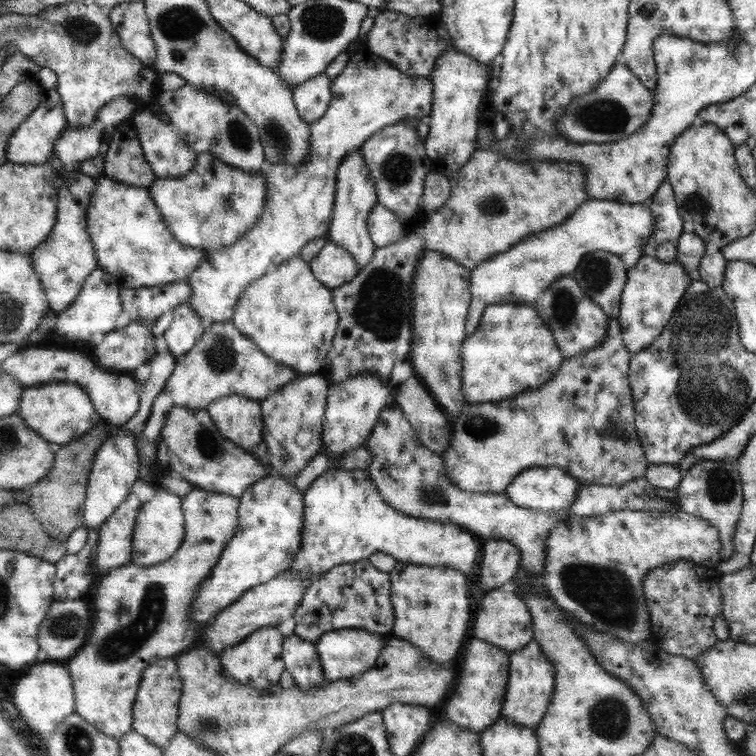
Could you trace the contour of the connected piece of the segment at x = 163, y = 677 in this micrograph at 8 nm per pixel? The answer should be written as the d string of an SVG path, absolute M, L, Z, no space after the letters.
M175 658L154 659L142 673L133 707L132 729L148 742L163 748L177 734L179 701L182 694L182 681Z

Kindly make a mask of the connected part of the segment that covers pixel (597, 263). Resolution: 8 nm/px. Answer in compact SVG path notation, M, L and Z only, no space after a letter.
M602 250L586 254L571 275L584 295L598 303L608 318L619 318L622 292L628 283L620 257Z

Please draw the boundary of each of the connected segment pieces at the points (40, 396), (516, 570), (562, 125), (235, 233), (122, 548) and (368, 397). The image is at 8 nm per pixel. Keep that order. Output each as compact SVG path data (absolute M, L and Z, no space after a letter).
M52 382L25 387L20 395L20 408L17 414L26 422L28 428L40 434L54 448L68 444L92 427L104 424L88 394L79 386L68 382Z
M506 540L482 541L482 562L480 562L480 584L484 593L488 590L514 589L514 582L522 573L520 550Z
M618 59L618 62L612 65L610 74L606 75L596 88L592 87L592 91L572 98L572 103L564 107L562 115L556 121L556 130L560 137L576 144L619 141L630 136L650 119L652 105L653 91L640 82L623 60Z
M210 152L197 153L197 163L188 174L175 179L157 178L148 187L150 196L156 204L164 225L176 242L183 246L200 250L218 250L221 252L228 246L233 246L242 234L262 215L264 201L266 201L266 178L261 174L246 174L238 168L232 168L224 162L220 162Z
M134 492L128 495L126 501L98 528L99 545L94 555L94 572L98 577L131 563L134 525L142 503Z
M361 372L360 375L328 386L322 442L332 462L342 462L348 450L365 446L364 442L370 438L376 422L380 420L378 414L395 403L394 388L389 384L391 382L382 381L377 375L372 375L372 372Z

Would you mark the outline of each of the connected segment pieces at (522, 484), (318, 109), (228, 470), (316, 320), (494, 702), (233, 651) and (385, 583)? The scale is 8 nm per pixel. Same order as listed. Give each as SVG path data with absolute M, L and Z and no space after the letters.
M536 466L522 470L505 490L505 496L518 507L540 510L540 512L568 512L577 500L580 484L564 470L552 466Z
M322 73L302 84L290 87L294 104L304 122L313 123L322 118L328 110L332 96L330 85L332 85L332 80L327 74Z
M173 404L166 411L161 439L170 458L167 468L180 472L194 488L240 498L252 483L270 474L267 466L270 452L266 442L262 440L252 453L238 448L220 434L206 409L195 410Z
M298 255L272 267L243 291L236 303L232 323L270 359L298 373L314 374L324 369L325 359L337 331L339 314L333 300L332 290L314 277L309 264Z
M470 636L471 642L467 644L464 666L457 674L454 682L454 694L448 705L444 707L446 717L452 725L480 736L486 728L494 725L498 718L508 688L508 669L510 668L509 653Z
M264 626L244 638L240 644L234 644L232 648L226 648L224 652L220 652L219 660L224 670L234 680L250 686L251 689L266 690L269 686L278 683L285 671L282 660L282 643L284 643L284 636L276 627Z
M368 559L334 566L332 570L314 577L310 580L304 595L302 595L300 605L296 607L296 612L293 616L296 623L293 632L298 637L314 644L316 644L322 634L334 629L360 628L360 630L366 630L370 634L391 634L395 616L390 594L390 578L389 573L374 568Z

